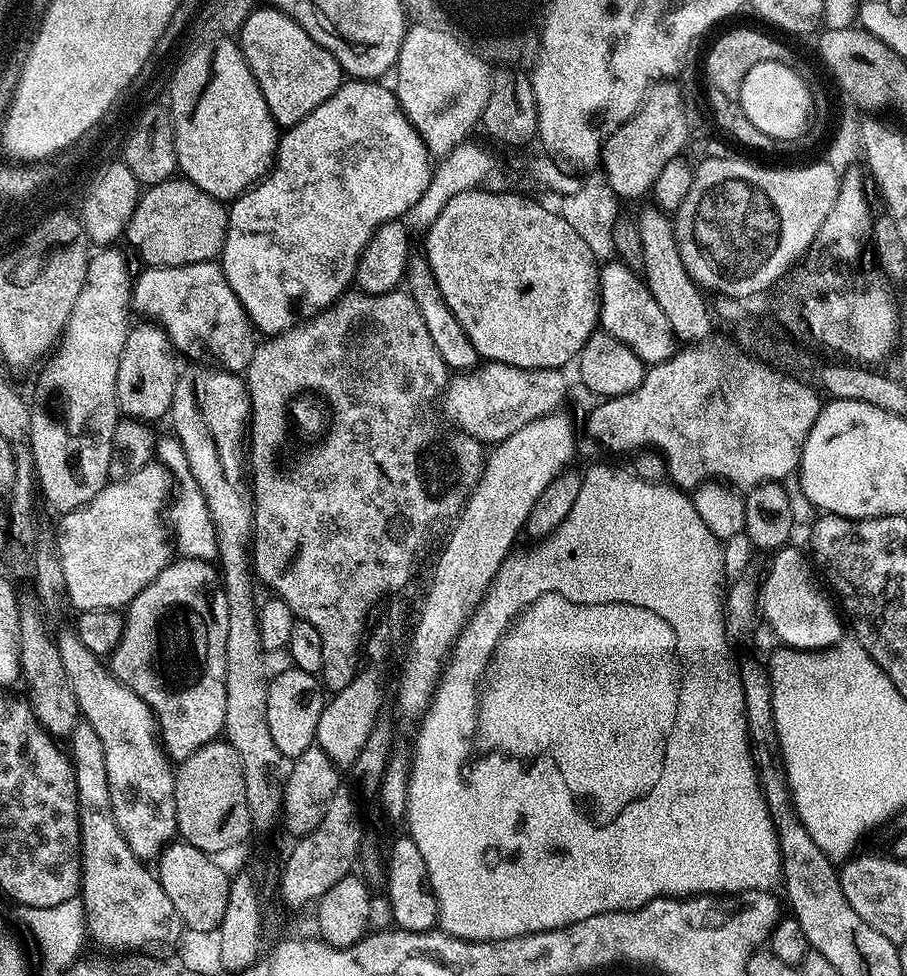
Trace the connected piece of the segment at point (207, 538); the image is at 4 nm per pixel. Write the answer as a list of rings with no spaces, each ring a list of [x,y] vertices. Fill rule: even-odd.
[[[167,434],[167,436],[157,439],[154,454],[157,461],[169,471],[174,479],[174,491],[166,512],[166,518],[175,551],[183,559],[213,561],[219,555],[216,524],[213,522],[200,486],[190,472],[184,448],[174,435]]]

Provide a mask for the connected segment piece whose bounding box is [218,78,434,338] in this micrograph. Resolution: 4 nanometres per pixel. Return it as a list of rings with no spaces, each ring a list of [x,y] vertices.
[[[345,79],[337,92],[326,98],[322,106],[318,106],[318,110],[306,114],[306,118],[302,118],[293,128],[287,129],[279,137],[276,155],[267,176],[231,201],[228,208],[226,242],[224,251],[218,257],[218,263],[224,269],[226,282],[230,282],[230,290],[238,294],[238,302],[246,310],[253,329],[260,334],[265,332],[263,334],[265,337],[271,338],[289,332],[301,322],[311,320],[313,316],[335,304],[345,292],[349,291],[350,285],[355,281],[360,256],[364,253],[364,247],[370,242],[370,238],[376,233],[376,229],[381,228],[386,222],[403,218],[430,185],[434,166],[432,162],[431,164],[428,162],[429,150],[412,124],[405,118],[400,104],[396,101],[395,91],[391,87],[383,88],[382,85],[383,83],[372,80]]]

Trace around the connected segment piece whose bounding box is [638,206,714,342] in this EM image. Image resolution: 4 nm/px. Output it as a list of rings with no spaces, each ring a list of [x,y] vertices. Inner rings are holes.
[[[648,206],[640,218],[638,217],[638,225],[642,251],[645,254],[645,270],[642,274],[654,302],[658,302],[658,306],[662,306],[662,314],[666,314],[666,322],[670,322],[677,341],[704,342],[700,340],[706,339],[712,332],[714,312],[709,301],[708,304],[704,301],[705,293],[700,285],[693,280],[682,262],[680,245],[676,243],[676,229],[673,221],[659,208]]]

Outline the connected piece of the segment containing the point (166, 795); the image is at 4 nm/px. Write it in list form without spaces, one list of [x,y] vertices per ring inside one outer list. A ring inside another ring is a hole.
[[[68,630],[64,637],[59,637],[58,645],[62,654],[62,666],[66,666],[66,678],[70,678],[70,686],[74,690],[81,717],[91,726],[94,734],[102,738],[102,750],[106,750],[106,782],[110,786],[110,802],[114,818],[118,822],[118,830],[122,830],[130,850],[134,850],[136,856],[145,862],[151,861],[177,835],[174,806],[176,777],[173,765],[158,739],[156,717],[152,715],[150,705],[117,679],[112,674],[111,667],[101,657],[90,654],[90,650],[82,646],[75,631]]]

